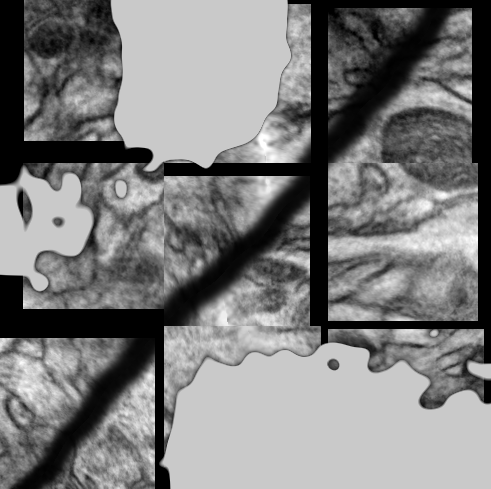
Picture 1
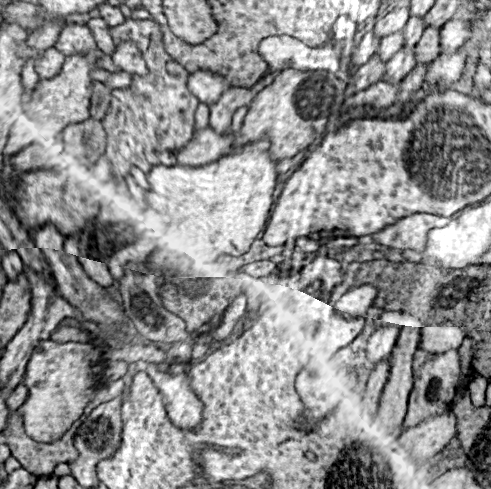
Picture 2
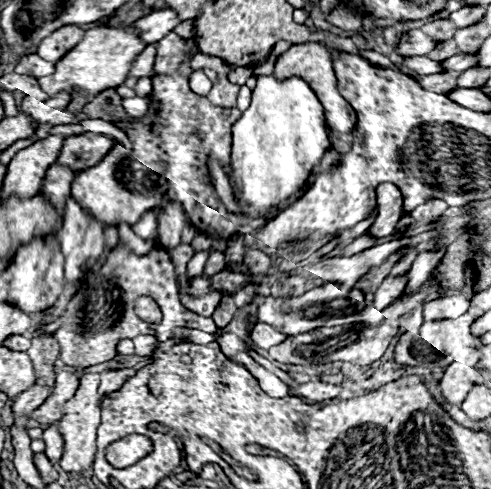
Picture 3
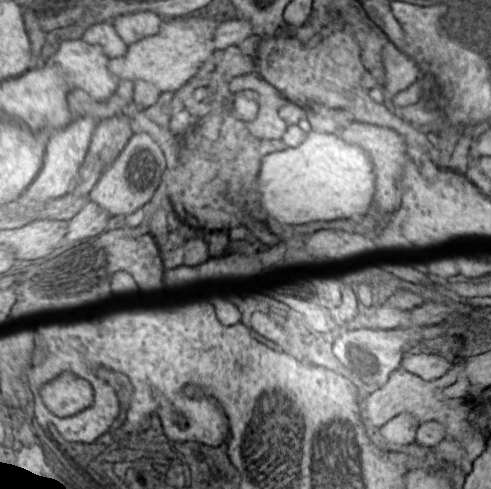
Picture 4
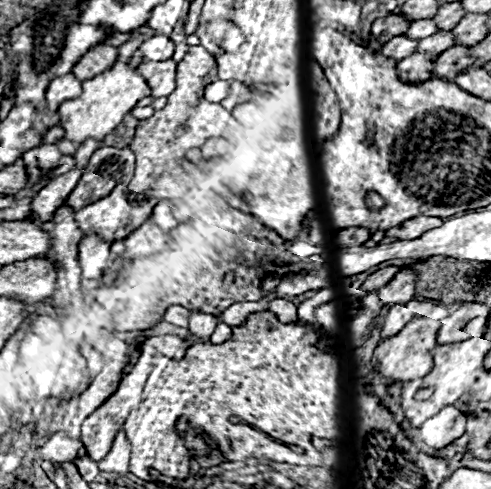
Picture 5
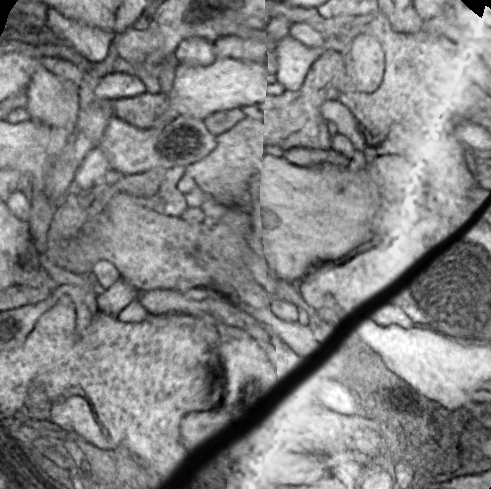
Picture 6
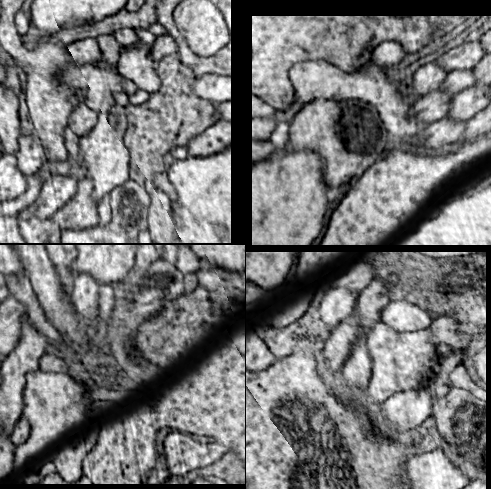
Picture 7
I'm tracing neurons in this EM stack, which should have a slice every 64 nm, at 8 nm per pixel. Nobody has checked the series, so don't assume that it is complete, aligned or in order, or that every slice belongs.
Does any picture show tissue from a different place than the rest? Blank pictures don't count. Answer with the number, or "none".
none

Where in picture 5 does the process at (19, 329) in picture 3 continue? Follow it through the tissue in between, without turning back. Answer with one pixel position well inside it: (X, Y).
(2, 316)

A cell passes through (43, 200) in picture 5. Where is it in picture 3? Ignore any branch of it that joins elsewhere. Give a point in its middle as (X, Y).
(23, 177)

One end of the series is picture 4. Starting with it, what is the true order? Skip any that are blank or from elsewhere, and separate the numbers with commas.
4, 3, 1, 5, 6, 7, 2

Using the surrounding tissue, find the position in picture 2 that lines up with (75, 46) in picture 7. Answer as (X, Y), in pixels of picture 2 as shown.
(70, 29)

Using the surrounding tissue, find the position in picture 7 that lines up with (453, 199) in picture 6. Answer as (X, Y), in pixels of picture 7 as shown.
(409, 123)

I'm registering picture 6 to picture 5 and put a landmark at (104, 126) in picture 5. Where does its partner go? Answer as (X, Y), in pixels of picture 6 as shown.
(210, 101)

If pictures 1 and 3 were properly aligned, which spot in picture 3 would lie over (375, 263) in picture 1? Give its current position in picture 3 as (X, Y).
(402, 264)

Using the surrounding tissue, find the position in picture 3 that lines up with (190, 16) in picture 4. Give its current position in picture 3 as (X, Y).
(110, 16)

